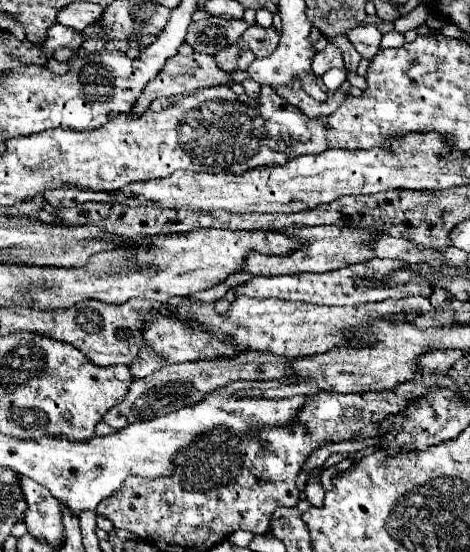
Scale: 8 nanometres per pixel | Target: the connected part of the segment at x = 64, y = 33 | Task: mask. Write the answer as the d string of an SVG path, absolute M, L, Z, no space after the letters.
M53 24L47 32L47 38L43 42L45 48L49 50L55 50L55 48L61 48L61 46L67 46L67 48L79 48L83 42L83 36L81 32L73 30L73 28L67 28L63 24Z

